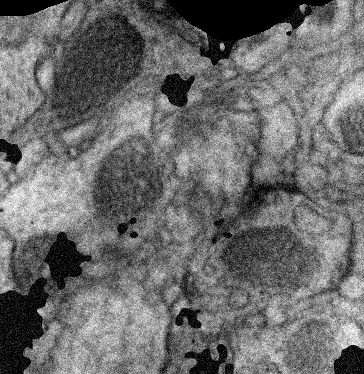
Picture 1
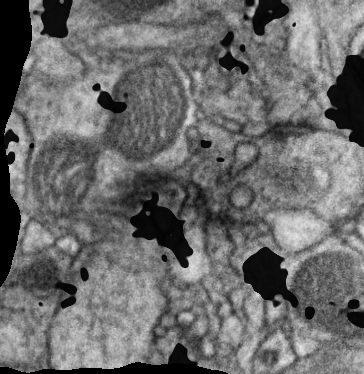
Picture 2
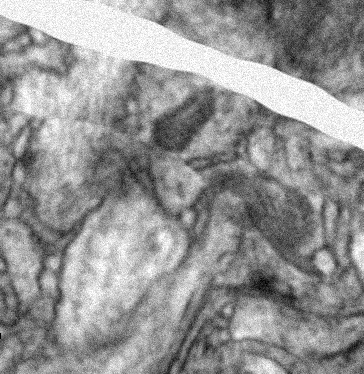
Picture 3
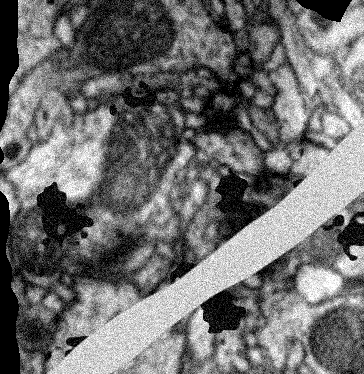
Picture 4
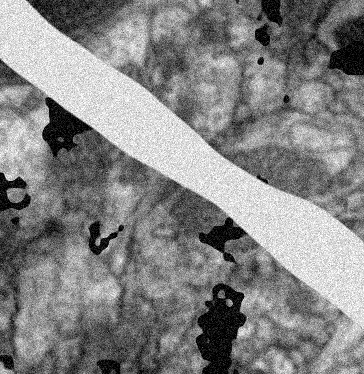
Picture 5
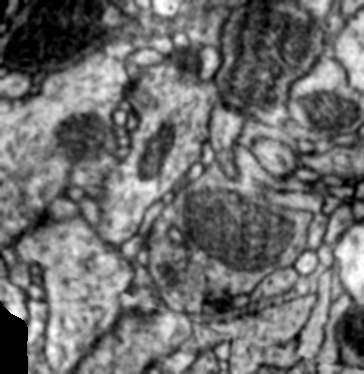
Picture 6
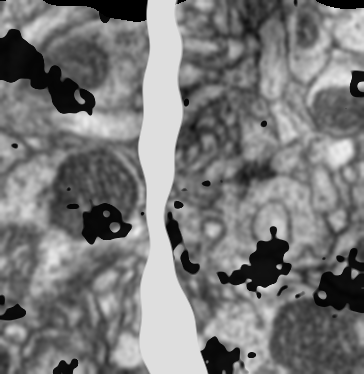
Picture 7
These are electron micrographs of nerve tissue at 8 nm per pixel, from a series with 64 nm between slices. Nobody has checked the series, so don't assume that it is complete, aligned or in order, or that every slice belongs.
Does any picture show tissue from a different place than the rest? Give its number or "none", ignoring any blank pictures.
none

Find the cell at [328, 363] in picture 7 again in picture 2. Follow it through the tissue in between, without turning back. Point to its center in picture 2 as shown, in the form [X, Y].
[333, 293]

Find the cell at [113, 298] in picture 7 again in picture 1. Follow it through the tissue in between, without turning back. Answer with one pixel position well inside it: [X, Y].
[160, 276]

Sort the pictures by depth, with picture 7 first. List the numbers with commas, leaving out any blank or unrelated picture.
7, 2, 4, 1, 5, 6, 3

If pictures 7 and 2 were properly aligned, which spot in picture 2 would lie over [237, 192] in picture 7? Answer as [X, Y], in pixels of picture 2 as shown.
[274, 147]

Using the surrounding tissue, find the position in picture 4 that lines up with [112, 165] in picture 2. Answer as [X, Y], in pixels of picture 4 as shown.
[96, 230]

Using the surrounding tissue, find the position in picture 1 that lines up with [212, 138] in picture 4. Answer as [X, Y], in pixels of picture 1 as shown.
[191, 153]

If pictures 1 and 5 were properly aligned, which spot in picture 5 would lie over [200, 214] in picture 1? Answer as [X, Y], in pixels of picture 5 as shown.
[145, 181]

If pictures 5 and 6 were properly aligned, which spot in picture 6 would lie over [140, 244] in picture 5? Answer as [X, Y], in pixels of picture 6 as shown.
[153, 241]

